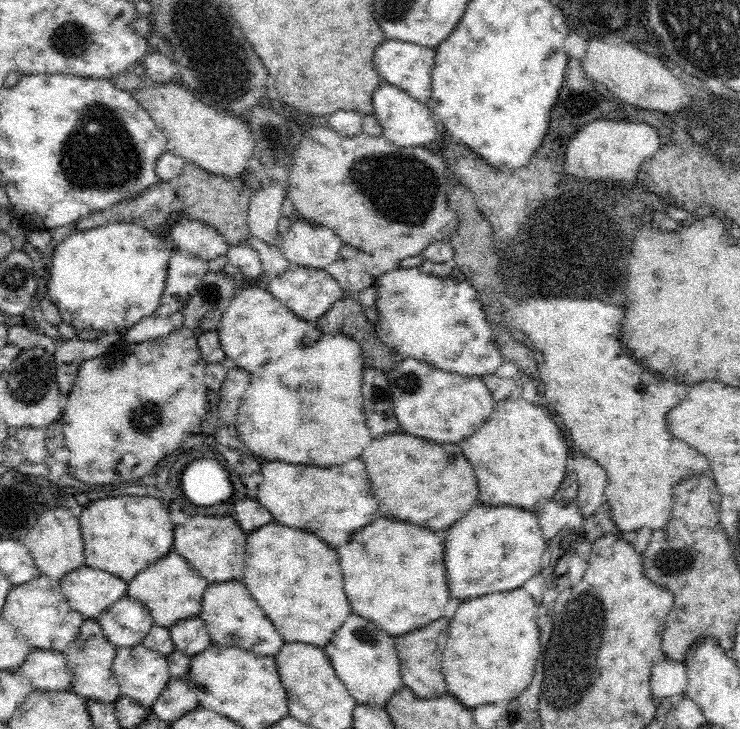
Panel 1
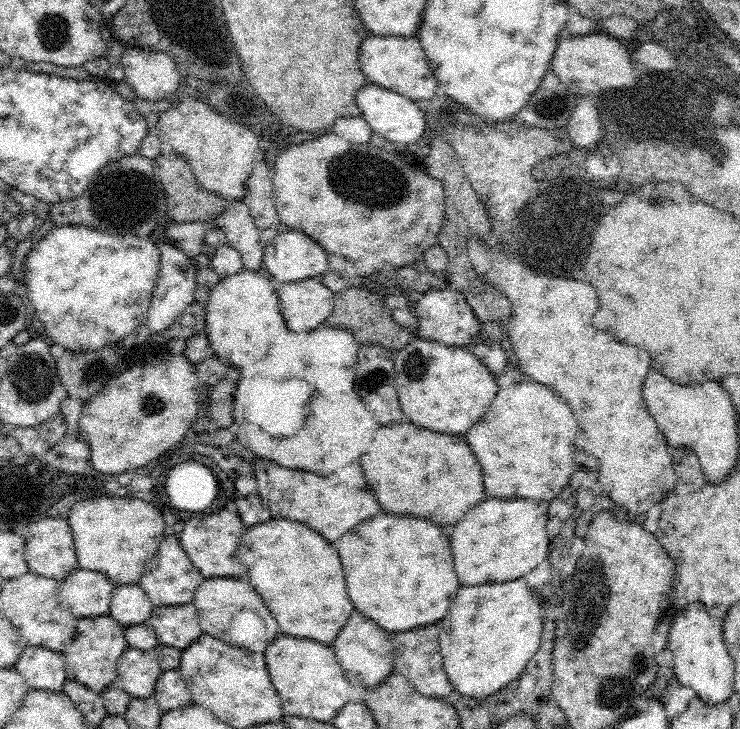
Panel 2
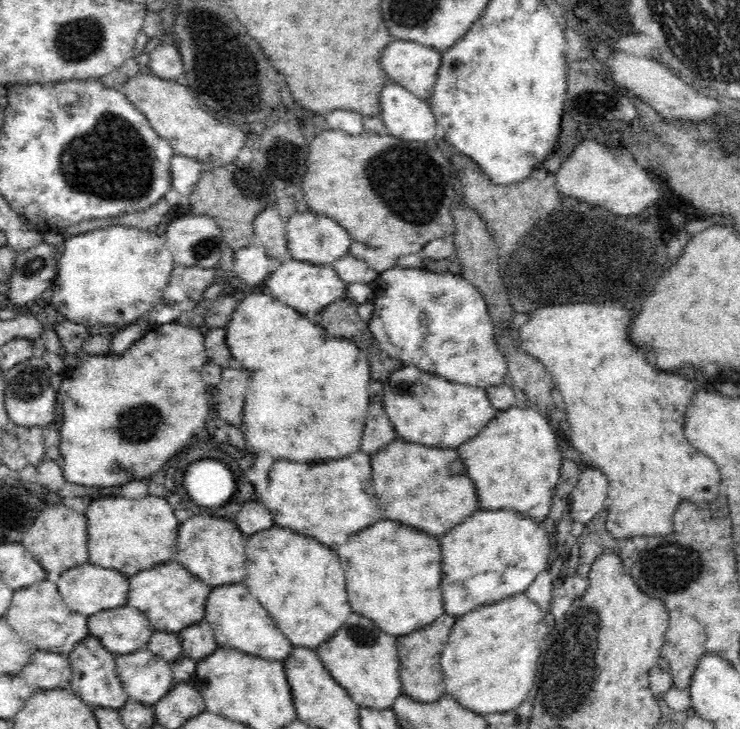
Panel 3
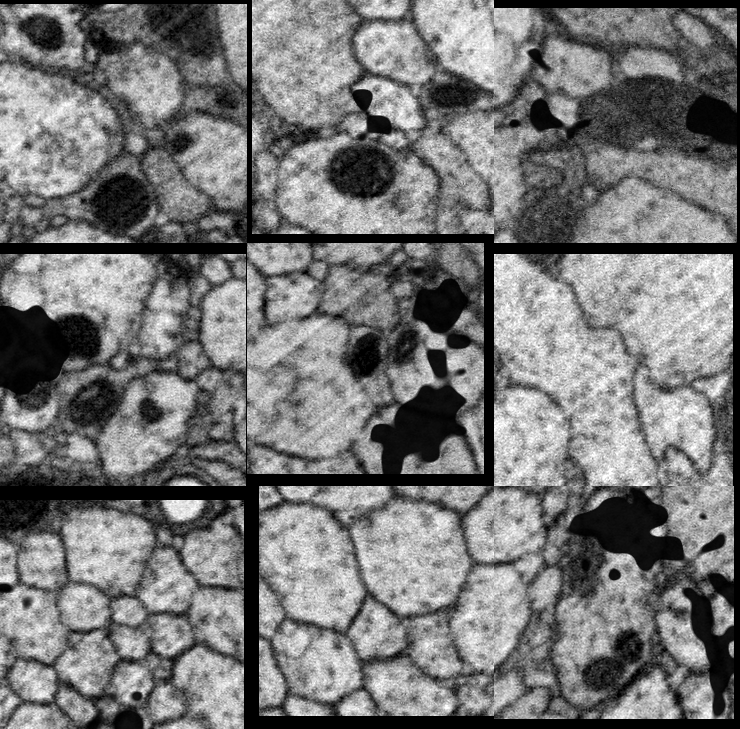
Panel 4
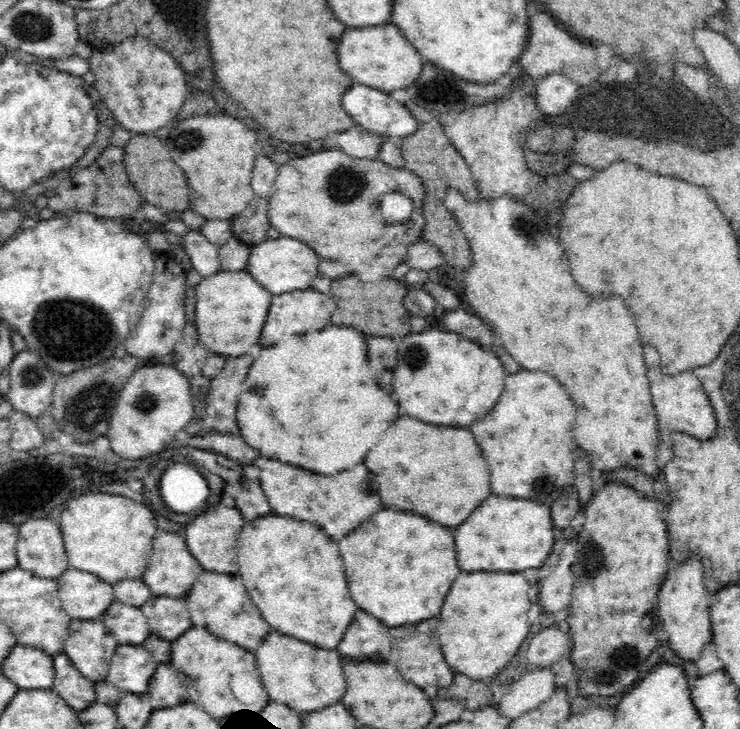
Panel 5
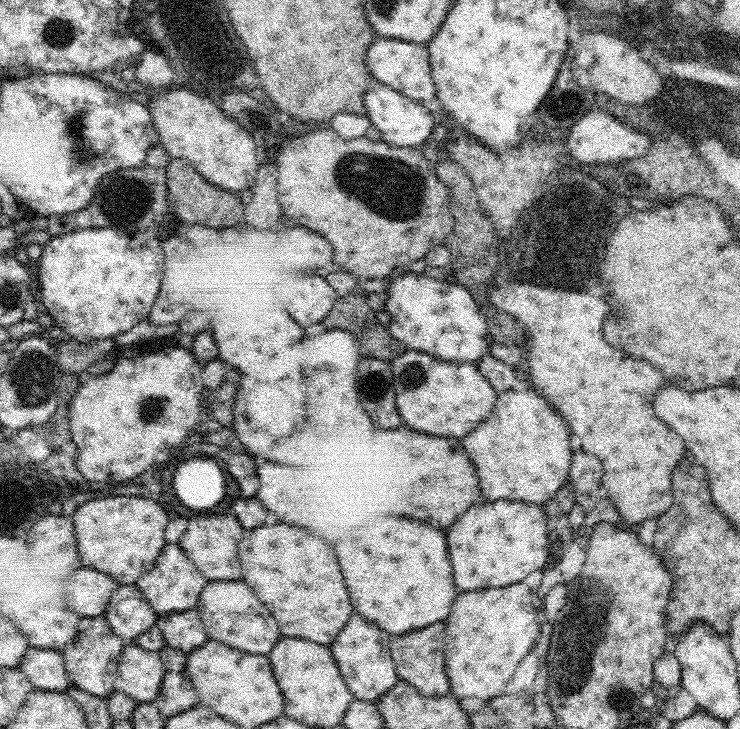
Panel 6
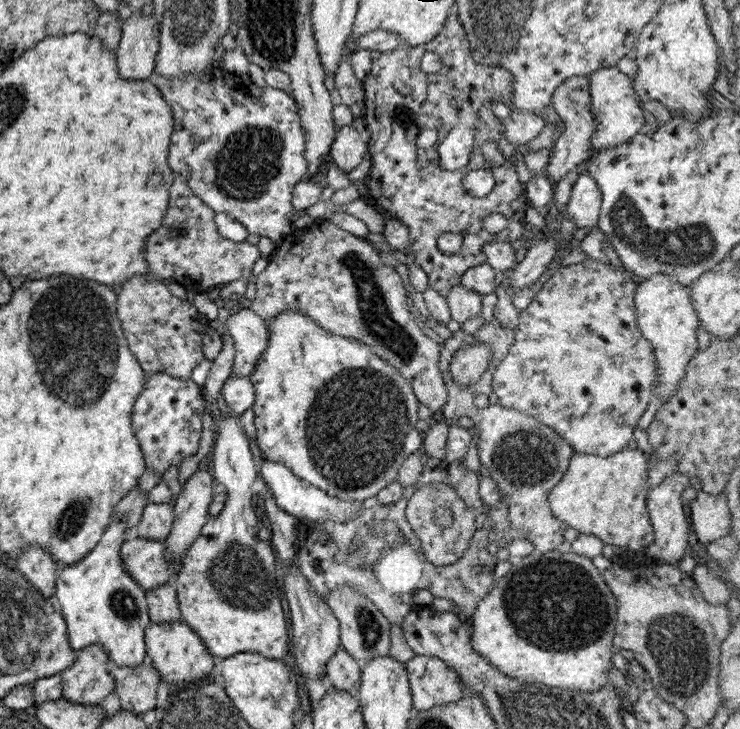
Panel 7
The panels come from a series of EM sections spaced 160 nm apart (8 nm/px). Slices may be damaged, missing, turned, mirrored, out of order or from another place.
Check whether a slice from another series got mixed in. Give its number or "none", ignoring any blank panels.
7

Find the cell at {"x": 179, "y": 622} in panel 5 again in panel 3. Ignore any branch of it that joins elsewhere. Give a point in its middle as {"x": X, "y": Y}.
{"x": 197, "y": 643}

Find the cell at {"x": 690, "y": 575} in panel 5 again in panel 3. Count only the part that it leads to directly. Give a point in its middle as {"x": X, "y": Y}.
{"x": 719, "y": 694}

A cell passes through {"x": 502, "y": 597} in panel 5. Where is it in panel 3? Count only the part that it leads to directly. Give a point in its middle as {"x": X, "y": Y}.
{"x": 491, "y": 660}

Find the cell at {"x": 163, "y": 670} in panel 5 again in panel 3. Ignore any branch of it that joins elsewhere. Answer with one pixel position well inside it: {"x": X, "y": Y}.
{"x": 184, "y": 701}

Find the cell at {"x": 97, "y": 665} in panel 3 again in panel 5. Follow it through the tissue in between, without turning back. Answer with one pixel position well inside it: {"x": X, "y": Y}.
{"x": 91, "y": 648}

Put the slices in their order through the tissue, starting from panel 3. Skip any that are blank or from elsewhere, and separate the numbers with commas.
3, 1, 6, 2, 4, 5

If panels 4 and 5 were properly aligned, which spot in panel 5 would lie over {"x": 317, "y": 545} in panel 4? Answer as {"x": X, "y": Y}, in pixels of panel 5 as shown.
{"x": 305, "y": 558}

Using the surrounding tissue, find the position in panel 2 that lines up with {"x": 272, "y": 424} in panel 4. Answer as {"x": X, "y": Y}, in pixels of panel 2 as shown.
{"x": 282, "y": 437}

